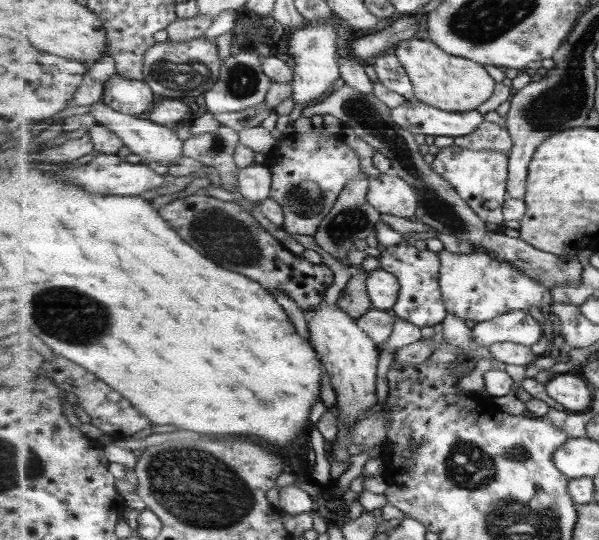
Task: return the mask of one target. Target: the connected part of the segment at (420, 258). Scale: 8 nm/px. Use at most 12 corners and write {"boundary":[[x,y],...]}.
{"boundary":[[410,239],[379,257],[402,290],[394,307],[419,327],[449,313],[439,254]]}

